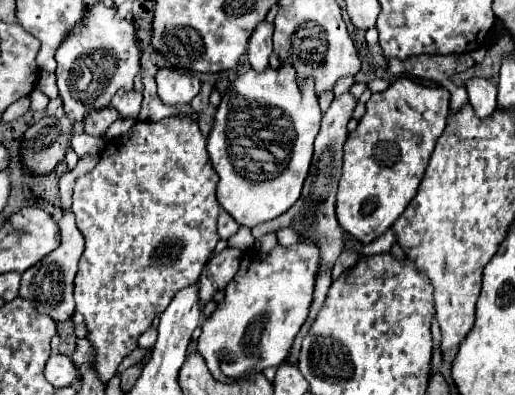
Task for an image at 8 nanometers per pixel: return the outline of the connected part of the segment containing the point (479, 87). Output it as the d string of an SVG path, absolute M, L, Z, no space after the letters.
M473 77L465 83L467 95L469 95L469 103L473 105L473 109L477 111L477 115L485 117L491 111L495 111L497 107L497 87L493 85L491 79L483 79L483 77Z

